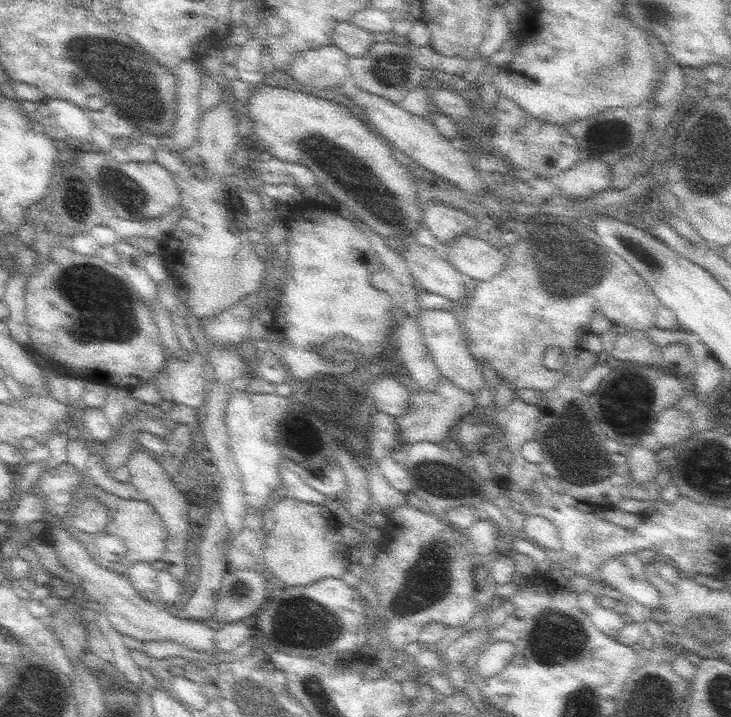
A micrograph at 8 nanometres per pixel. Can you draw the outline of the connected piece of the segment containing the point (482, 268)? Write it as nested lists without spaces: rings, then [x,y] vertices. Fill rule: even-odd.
[[[459,236],[449,246],[445,246],[443,256],[447,262],[451,262],[459,274],[467,274],[475,280],[493,280],[501,270],[505,268],[507,256],[499,252],[493,244],[487,240],[481,240],[477,236]]]

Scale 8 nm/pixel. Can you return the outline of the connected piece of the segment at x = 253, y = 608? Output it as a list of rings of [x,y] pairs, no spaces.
[[[261,568],[251,570],[229,570],[221,580],[221,588],[217,592],[217,604],[209,624],[215,628],[243,622],[243,618],[251,618],[257,614],[261,606],[269,598],[269,584],[261,576]]]

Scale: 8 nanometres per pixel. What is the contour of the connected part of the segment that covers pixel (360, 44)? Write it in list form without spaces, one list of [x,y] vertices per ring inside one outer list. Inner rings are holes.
[[[351,20],[339,22],[331,34],[331,44],[343,50],[349,58],[363,58],[375,44],[375,40],[379,40],[379,36],[355,26]]]

